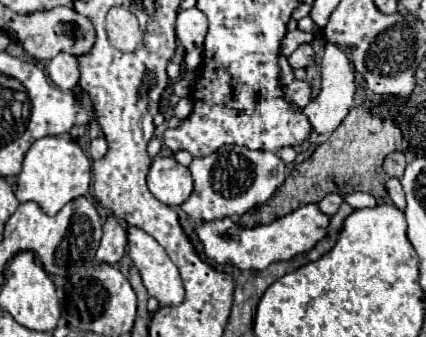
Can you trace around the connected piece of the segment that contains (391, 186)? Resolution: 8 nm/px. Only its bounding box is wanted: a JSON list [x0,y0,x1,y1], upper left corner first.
[387,179,405,211]

